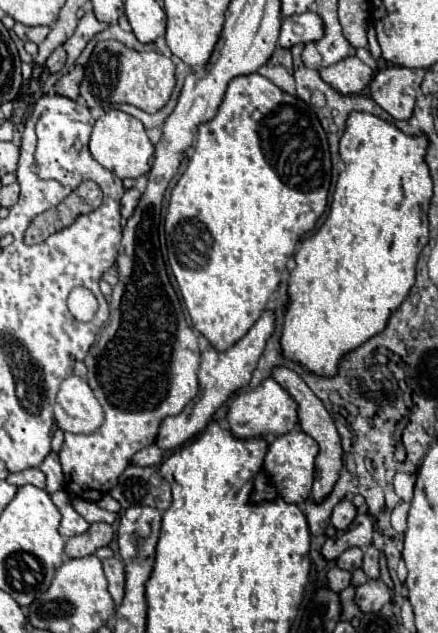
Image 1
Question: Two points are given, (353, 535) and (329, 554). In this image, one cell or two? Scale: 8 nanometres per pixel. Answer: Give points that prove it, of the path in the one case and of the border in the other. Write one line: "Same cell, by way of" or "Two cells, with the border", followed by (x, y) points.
Same cell, by way of (340, 543)

